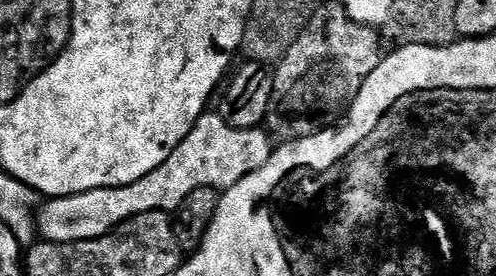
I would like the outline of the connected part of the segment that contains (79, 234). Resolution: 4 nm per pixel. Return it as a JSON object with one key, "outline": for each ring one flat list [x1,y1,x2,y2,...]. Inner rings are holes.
{"outline":[[211,110,199,117,199,121,193,126,193,130,189,130,187,137,180,142,177,150,173,150,173,154,169,154,166,162,157,166,157,170,145,174,145,178,141,178,129,186,94,188,81,194,48,199,47,205,44,208,42,205,38,209,37,232,44,241,53,244,101,238,109,235,114,228,121,227,125,221,133,219,137,214,145,214,146,212,174,213,183,205,185,198,189,198,189,194,193,194,193,190,198,188,234,189,236,184,240,184,241,178,253,174,253,170,257,170,271,159,273,159,273,141,262,127,234,128,224,122,218,111]]}

